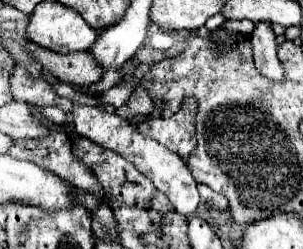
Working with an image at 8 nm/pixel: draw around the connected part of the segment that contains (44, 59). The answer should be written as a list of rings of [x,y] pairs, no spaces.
[[[32,42],[26,44],[26,52],[30,52],[42,64],[42,68],[48,70],[52,76],[56,76],[60,82],[90,86],[98,82],[102,76],[102,70],[94,64],[94,58],[90,58],[88,52],[58,54]]]

